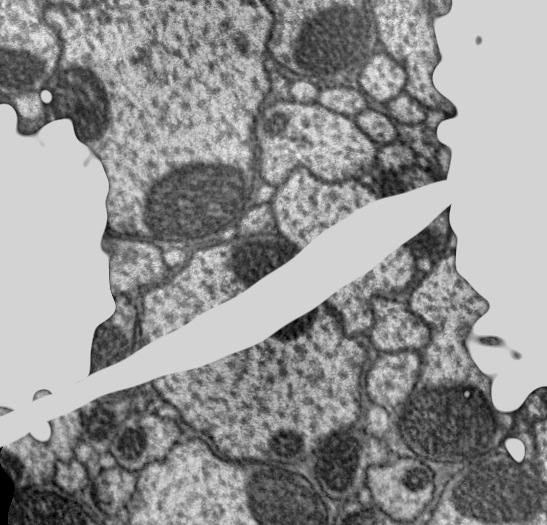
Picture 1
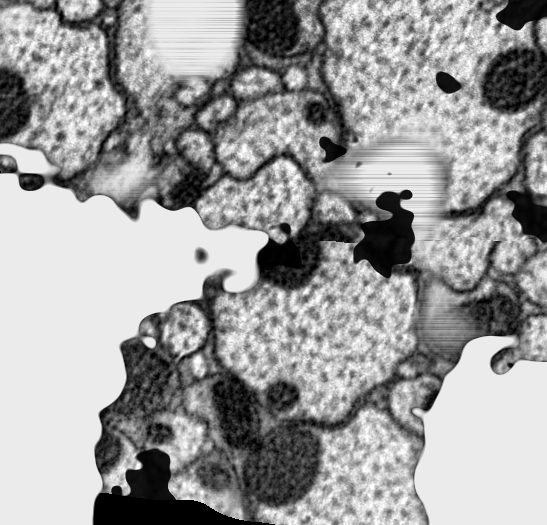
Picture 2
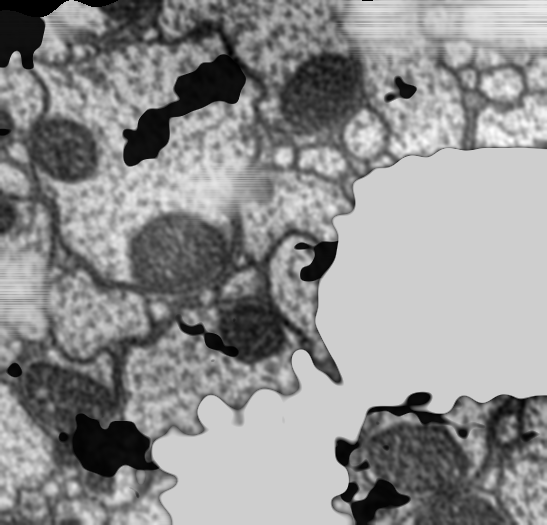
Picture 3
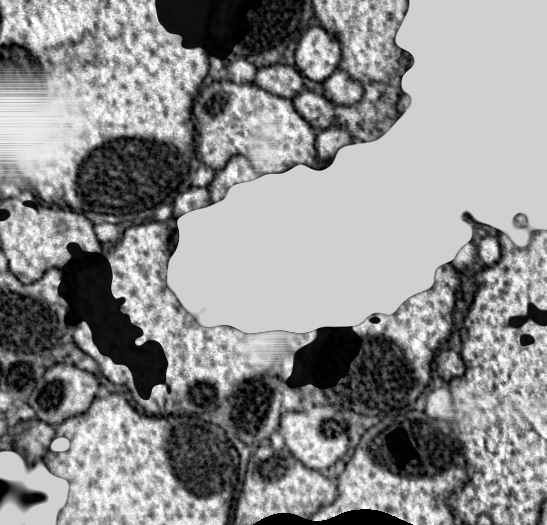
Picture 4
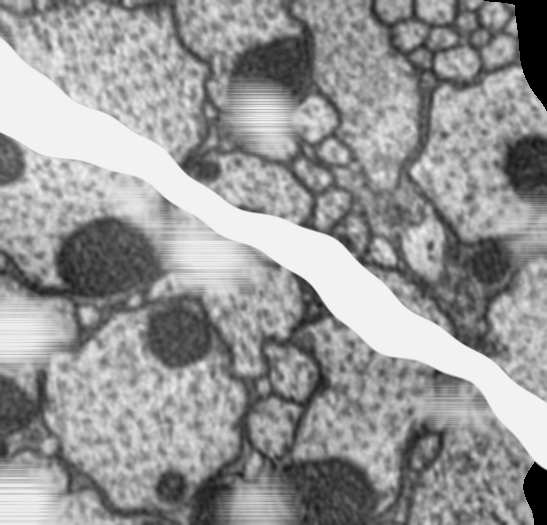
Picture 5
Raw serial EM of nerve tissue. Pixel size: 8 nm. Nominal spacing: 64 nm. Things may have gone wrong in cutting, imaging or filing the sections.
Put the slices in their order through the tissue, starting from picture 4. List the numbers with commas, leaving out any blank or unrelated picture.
4, 1, 2, 3, 5

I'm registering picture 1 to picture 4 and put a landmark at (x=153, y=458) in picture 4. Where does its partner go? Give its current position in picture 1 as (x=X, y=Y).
(x=235, y=500)

